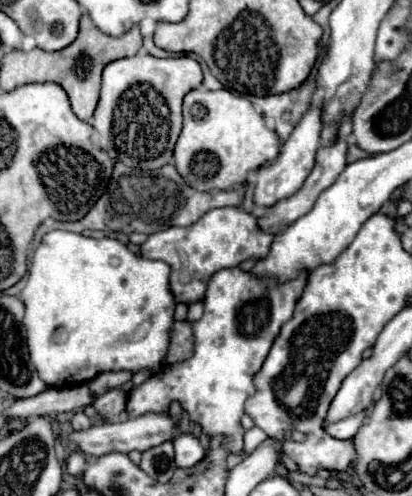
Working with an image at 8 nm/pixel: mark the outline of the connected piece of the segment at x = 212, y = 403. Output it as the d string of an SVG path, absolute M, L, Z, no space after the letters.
M239 267L217 271L207 283L203 317L199 321L191 323L193 337L195 337L193 355L185 361L173 363L171 367L167 365L161 373L149 377L139 387L133 387L129 393L129 401L127 401L129 417L139 417L149 411L155 411L155 413L167 411L169 403L177 399L181 403L181 407L189 413L189 419L193 423L199 423L207 435L219 435L219 433L225 435L227 449L231 453L239 453L243 449L243 433L245 433L245 429L241 425L241 415L245 413L243 403L247 397L251 397L255 393L253 377L261 369L275 337L279 335L281 325L285 321L289 321L289 317L293 315L295 303L303 293L305 281L307 281L307 273L301 273L297 279L293 279L289 283L279 283L273 277L255 279L255 277L251 277L251 273L245 273Z

